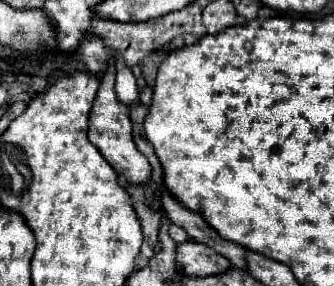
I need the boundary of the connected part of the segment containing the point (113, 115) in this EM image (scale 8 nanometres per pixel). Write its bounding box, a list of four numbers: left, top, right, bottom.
[89,66,151,186]

